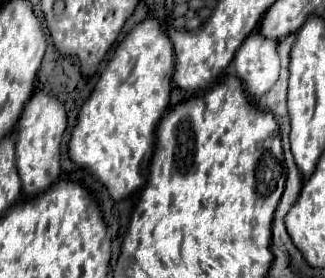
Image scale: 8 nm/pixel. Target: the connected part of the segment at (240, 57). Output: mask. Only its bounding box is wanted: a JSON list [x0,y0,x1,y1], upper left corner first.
[234,32,280,98]

